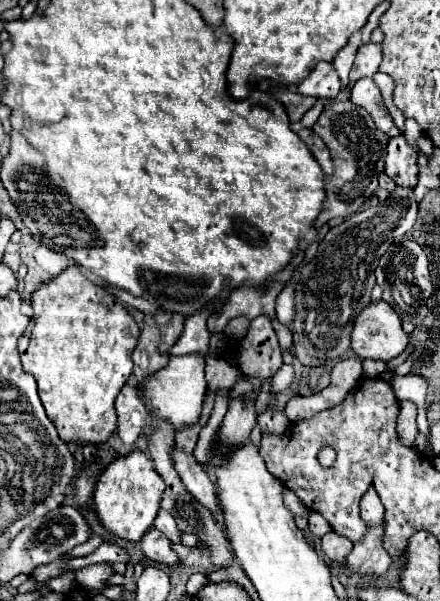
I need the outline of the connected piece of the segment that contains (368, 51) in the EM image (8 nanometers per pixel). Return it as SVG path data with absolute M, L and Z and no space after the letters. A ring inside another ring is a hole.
M367 42L363 44L359 50L357 50L357 56L355 56L355 62L353 62L353 68L351 68L351 74L349 74L349 80L355 82L359 78L373 78L373 74L379 70L379 64L381 64L381 46L379 44L373 44L373 42Z

